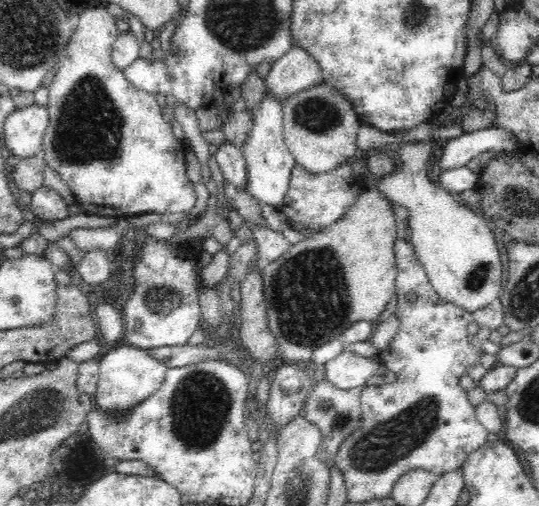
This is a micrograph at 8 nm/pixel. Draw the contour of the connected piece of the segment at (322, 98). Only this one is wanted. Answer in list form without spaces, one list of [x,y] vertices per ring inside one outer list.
[[[324,80],[315,86],[292,94],[283,101],[283,134],[287,148],[296,162],[307,172],[313,174],[329,172],[337,166],[348,163],[351,158],[360,154],[357,148],[357,132],[361,125],[359,115],[351,108],[351,101]]]

